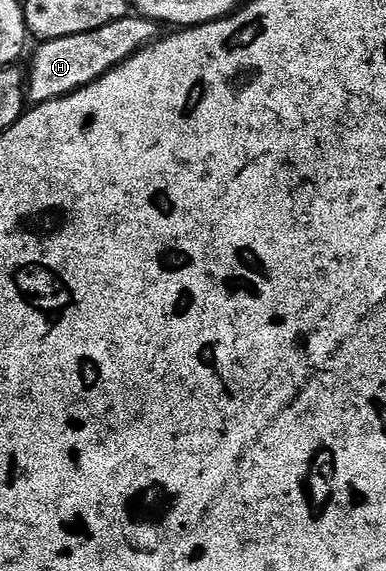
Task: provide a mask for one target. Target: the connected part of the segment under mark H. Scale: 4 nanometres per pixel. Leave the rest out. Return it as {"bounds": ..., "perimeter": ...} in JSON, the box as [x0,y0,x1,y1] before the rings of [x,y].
{"bounds":[26,16,158,104],"perimeter":[[[129,16],[106,24],[97,30],[82,32],[78,36],[66,36],[65,38],[49,38],[41,41],[36,50],[36,55],[32,58],[32,67],[26,70],[26,98],[29,103],[39,104],[49,102],[55,98],[64,98],[67,94],[81,90],[84,86],[89,86],[91,82],[97,82],[103,74],[108,74],[116,66],[120,66],[130,57],[136,54],[142,47],[149,42],[155,42],[158,37],[157,23],[150,21],[149,18],[139,16]]]}

